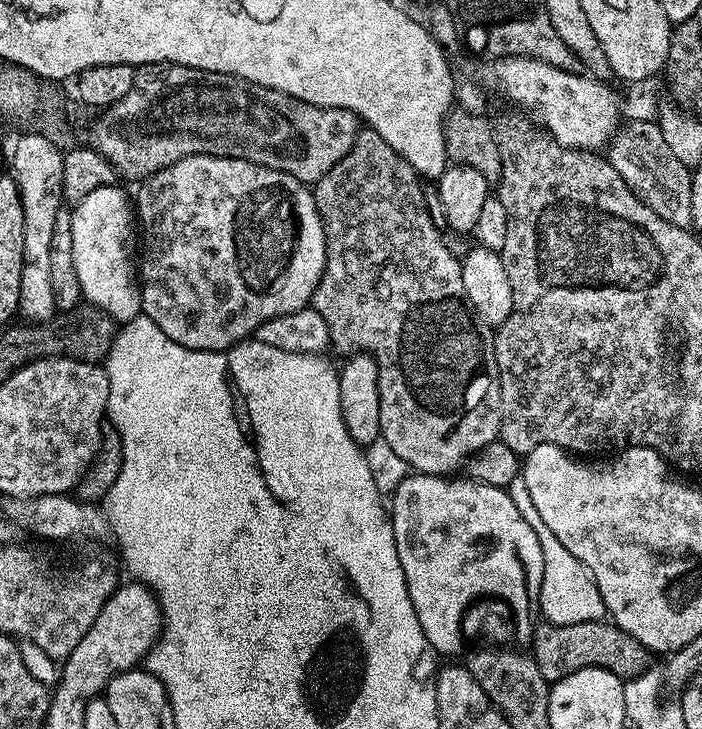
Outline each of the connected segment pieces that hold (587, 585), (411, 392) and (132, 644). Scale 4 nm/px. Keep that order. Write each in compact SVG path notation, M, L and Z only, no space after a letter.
M542 524L538 526L540 526L538 538L544 540L539 615L547 623L558 626L574 626L574 622L586 622L587 620L604 620L606 613L602 594L598 594L598 586L590 570L586 570L586 566L582 566L582 562L578 562L578 558L574 558L574 554L570 554L570 550L562 546L562 542L558 542L554 530L546 530L546 526Z
M364 126L356 135L354 146L350 146L350 154L342 158L342 162L327 172L314 186L314 195L318 214L324 223L326 234L326 266L318 286L312 295L311 307L322 314L322 322L328 327L328 338L333 349L355 354L366 352L374 358L378 366L378 398L380 399L380 435L390 442L390 450L406 462L413 473L425 476L448 476L456 467L463 465L469 456L473 456L482 446L497 440L500 434L500 379L498 378L498 362L494 358L493 329L484 323L476 313L476 307L466 294L466 286L462 286L461 261L444 245L432 216L428 213L428 204L424 201L424 188L421 177L416 175L410 162L402 158L373 128Z
M121 583L112 597L102 606L94 626L86 630L82 642L74 646L71 657L63 661L60 669L60 683L55 685L54 694L70 694L74 698L74 708L84 710L85 701L99 697L108 679L120 672L133 671L155 646L164 626L164 616L160 613L160 602L155 592L146 584Z

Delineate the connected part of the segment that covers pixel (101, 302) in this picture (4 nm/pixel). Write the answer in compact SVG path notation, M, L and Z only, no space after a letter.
M111 184L86 194L82 202L71 209L72 214L72 253L74 254L74 271L78 273L78 286L81 297L87 303L101 308L107 316L117 322L133 320L141 315L140 285L134 282L138 272L134 267L134 204L120 186Z

